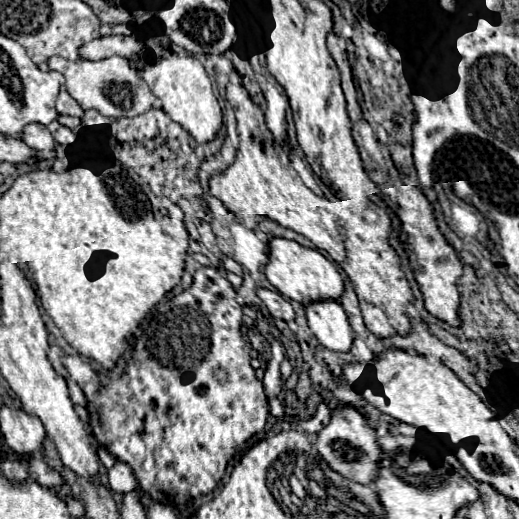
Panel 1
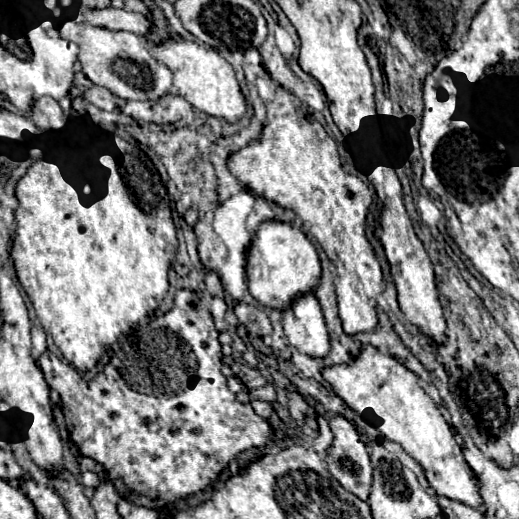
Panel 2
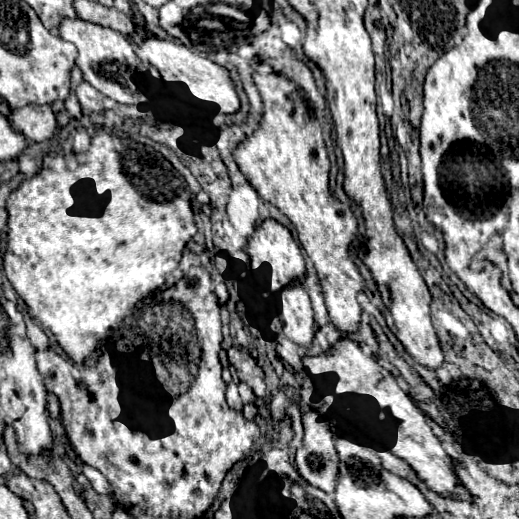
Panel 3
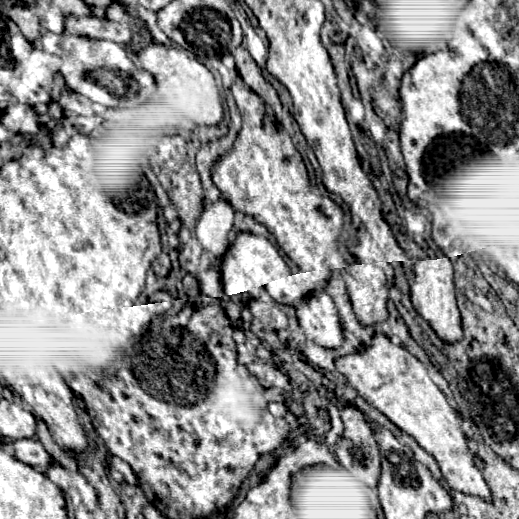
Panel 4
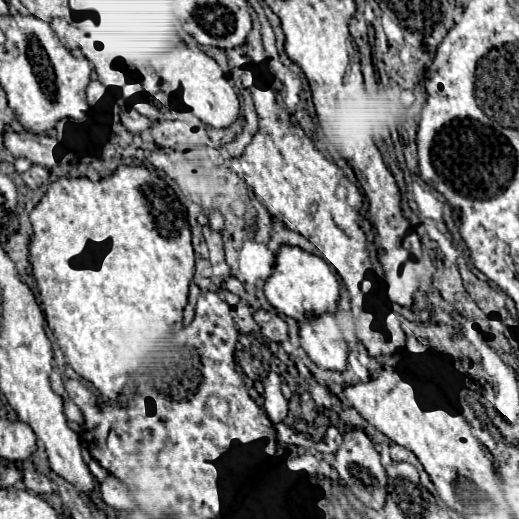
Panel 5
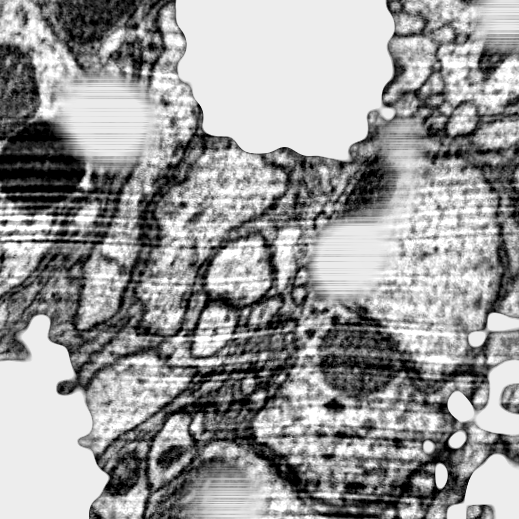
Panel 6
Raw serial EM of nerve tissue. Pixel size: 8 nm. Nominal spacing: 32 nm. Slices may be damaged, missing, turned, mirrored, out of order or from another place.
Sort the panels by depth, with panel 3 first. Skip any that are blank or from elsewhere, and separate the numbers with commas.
3, 4, 2, 6, 1, 5

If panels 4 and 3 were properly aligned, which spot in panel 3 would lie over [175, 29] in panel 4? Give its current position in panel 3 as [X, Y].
[179, 27]

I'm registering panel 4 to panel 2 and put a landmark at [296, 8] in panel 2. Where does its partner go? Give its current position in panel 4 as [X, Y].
[266, 9]

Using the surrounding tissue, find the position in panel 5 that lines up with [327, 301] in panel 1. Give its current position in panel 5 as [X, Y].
[319, 311]

